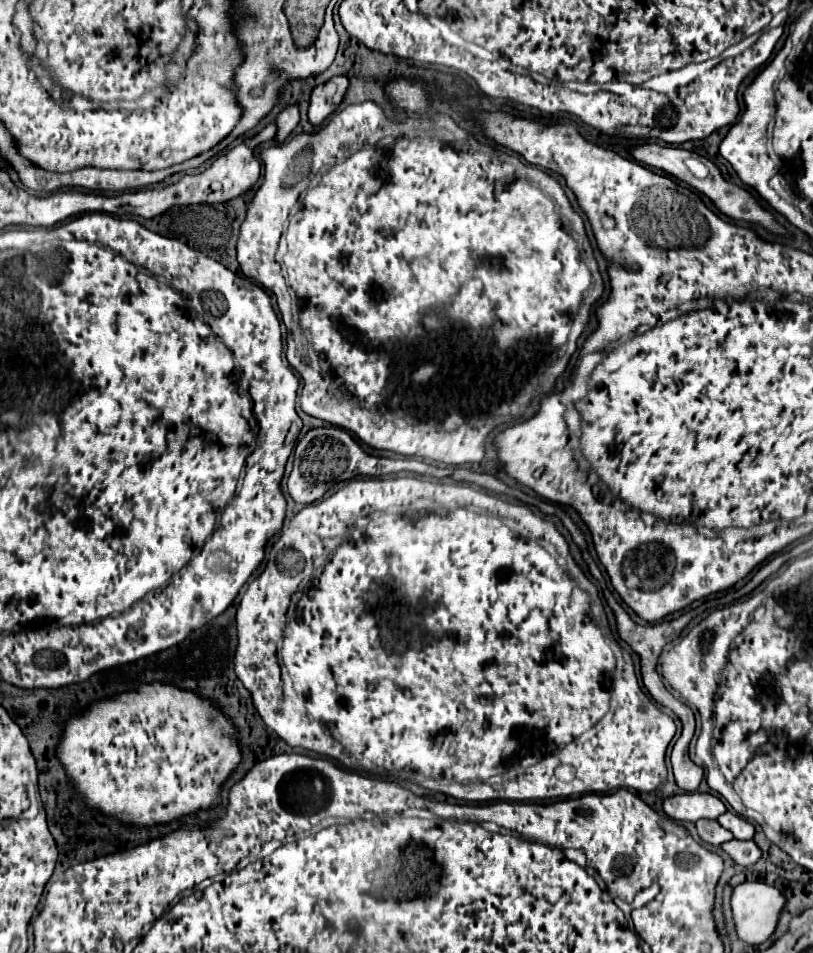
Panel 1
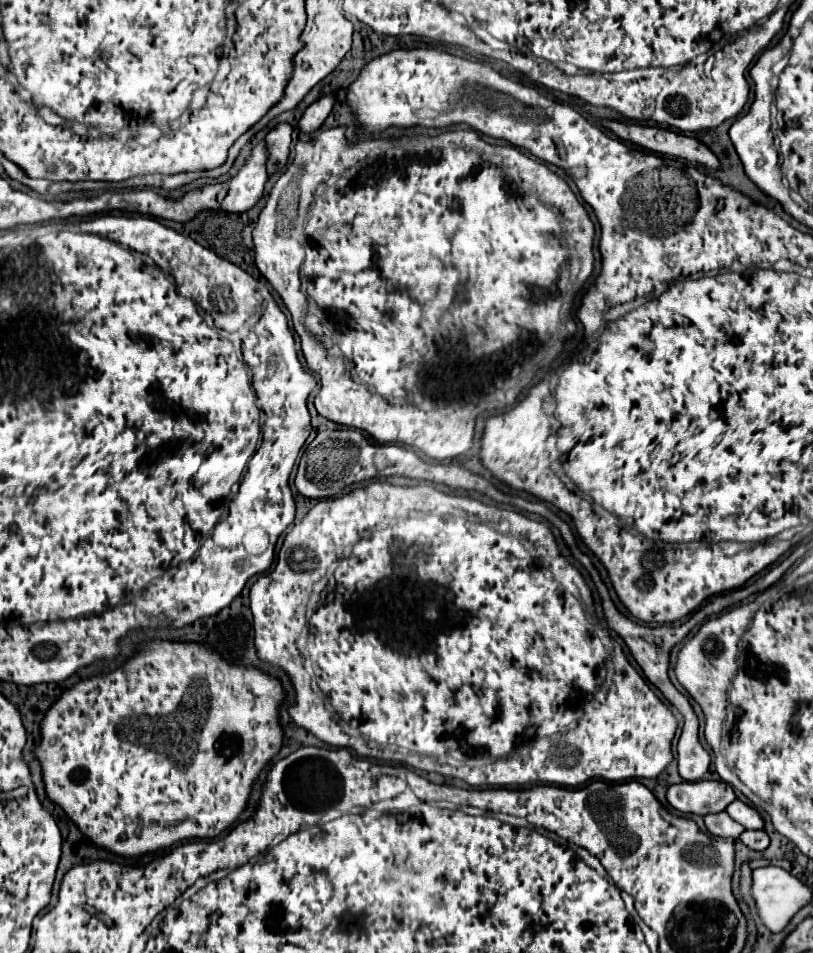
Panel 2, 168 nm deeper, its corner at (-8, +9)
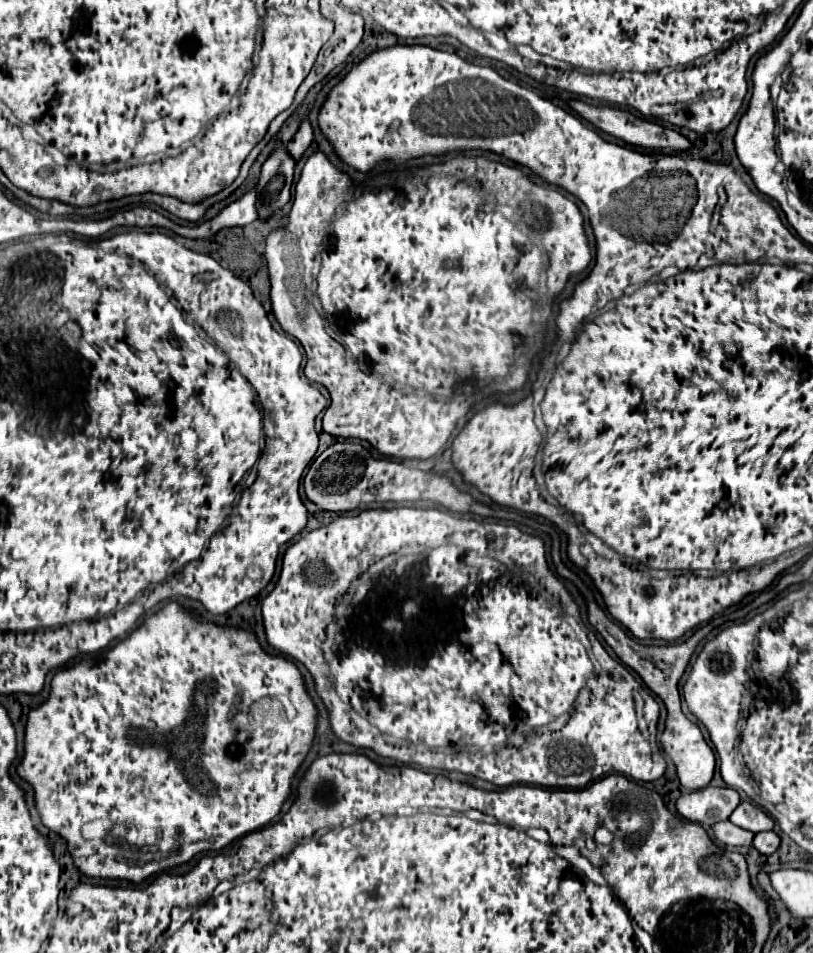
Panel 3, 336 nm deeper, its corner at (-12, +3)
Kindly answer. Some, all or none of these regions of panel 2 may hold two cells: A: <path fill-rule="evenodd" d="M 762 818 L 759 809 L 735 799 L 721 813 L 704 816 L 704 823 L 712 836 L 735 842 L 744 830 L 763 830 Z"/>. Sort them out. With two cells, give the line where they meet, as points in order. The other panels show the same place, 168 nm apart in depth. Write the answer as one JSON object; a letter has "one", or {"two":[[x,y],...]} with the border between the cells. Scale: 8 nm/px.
{"A":{"two":[[724,810],[735,820],[745,829]]}}

